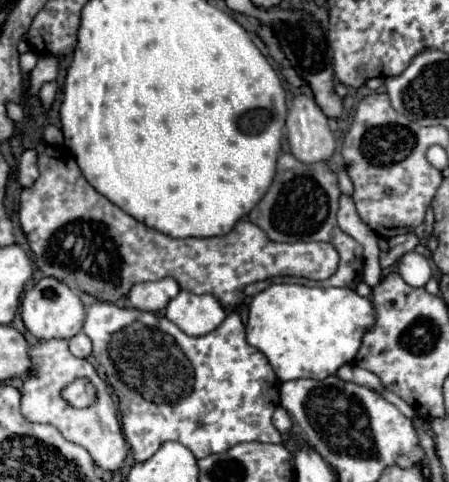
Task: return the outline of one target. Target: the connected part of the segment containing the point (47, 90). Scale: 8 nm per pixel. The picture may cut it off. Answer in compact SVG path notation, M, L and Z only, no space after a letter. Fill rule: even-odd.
M49 81L49 83L45 83L45 85L41 87L41 91L39 91L39 99L41 99L41 105L43 105L45 109L51 109L51 103L53 103L53 99L55 99L56 92L56 81Z

